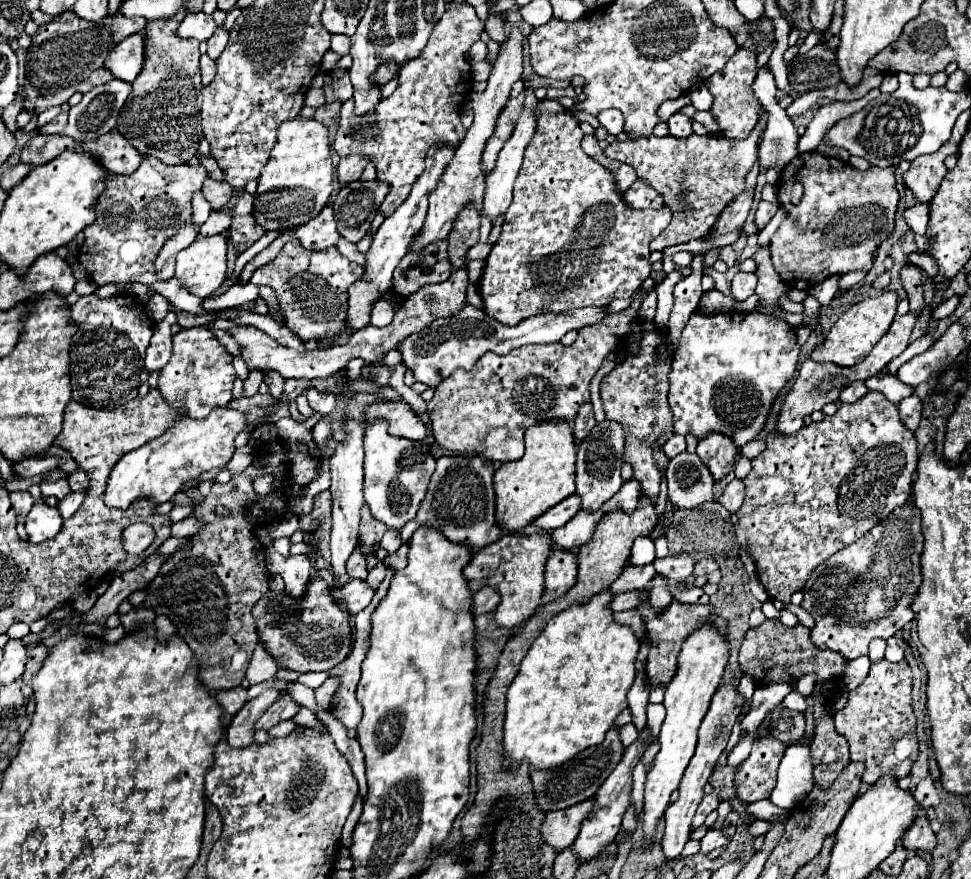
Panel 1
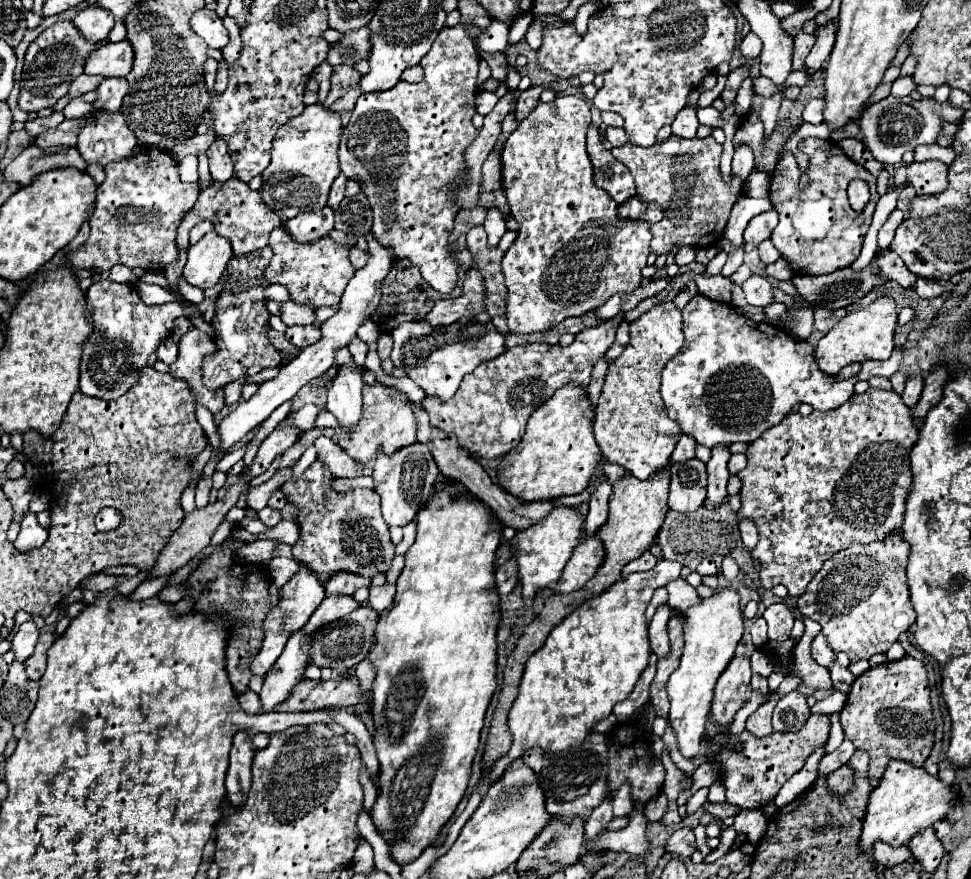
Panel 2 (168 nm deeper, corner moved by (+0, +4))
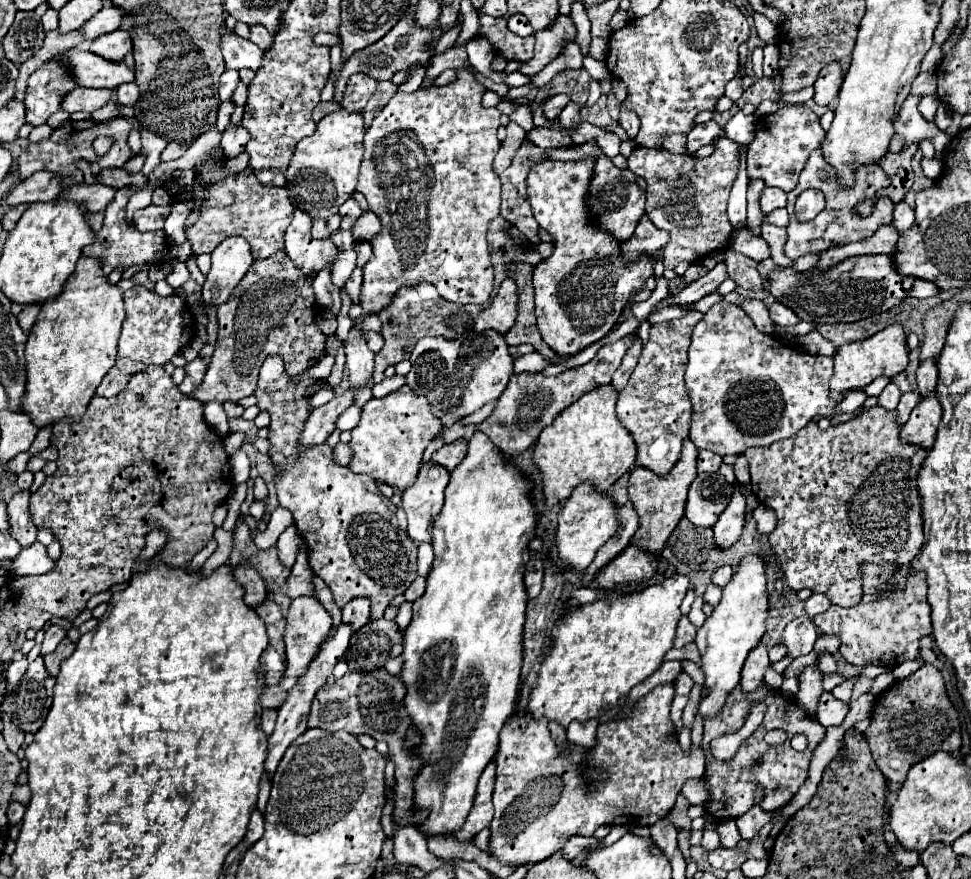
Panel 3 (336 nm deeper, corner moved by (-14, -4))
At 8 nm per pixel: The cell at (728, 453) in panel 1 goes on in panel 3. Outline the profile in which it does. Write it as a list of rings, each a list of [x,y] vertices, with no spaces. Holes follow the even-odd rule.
[[[736,490],[732,502],[728,504],[724,514],[720,516],[720,520],[712,528],[714,530],[714,546],[720,546],[722,550],[726,550],[726,548],[730,548],[732,544],[738,542],[742,528],[744,528],[744,522],[746,522],[744,512],[746,512],[746,500]]]

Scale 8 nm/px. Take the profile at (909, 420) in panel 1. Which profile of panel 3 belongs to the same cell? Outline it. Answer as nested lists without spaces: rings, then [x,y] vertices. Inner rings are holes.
[[[930,360],[920,362],[920,366],[916,370],[916,380],[918,380],[918,390],[920,390],[922,398],[926,398],[928,394],[932,394],[934,386],[936,386],[936,380],[938,380],[936,362],[930,362]]]

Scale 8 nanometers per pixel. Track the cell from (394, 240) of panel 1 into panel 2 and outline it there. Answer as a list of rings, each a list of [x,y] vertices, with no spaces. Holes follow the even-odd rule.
[[[368,238],[368,262],[364,268],[356,270],[356,274],[352,276],[352,280],[348,282],[344,294],[342,294],[342,300],[340,300],[340,308],[334,316],[330,316],[320,332],[322,332],[322,338],[316,342],[316,344],[310,344],[306,346],[304,350],[300,350],[300,354],[296,356],[296,360],[284,364],[280,368],[280,374],[264,384],[260,384],[258,392],[250,398],[250,400],[242,400],[228,416],[224,416],[218,424],[218,436],[220,436],[220,446],[214,450],[218,454],[226,454],[236,442],[240,442],[252,428],[256,428],[260,422],[264,422],[282,402],[290,400],[304,384],[308,384],[310,380],[318,378],[318,374],[326,372],[332,364],[334,364],[334,354],[348,346],[348,342],[356,336],[356,330],[366,322],[370,320],[372,316],[372,310],[376,310],[378,302],[380,302],[380,296],[382,296],[382,280],[386,278],[388,270],[392,268],[392,250],[388,250],[386,246],[380,246],[374,238]]]

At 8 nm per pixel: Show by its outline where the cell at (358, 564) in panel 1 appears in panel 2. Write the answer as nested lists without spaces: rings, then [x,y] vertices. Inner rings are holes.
[[[334,574],[326,582],[326,594],[354,594],[356,588],[368,586],[368,578],[360,578],[358,574]]]

